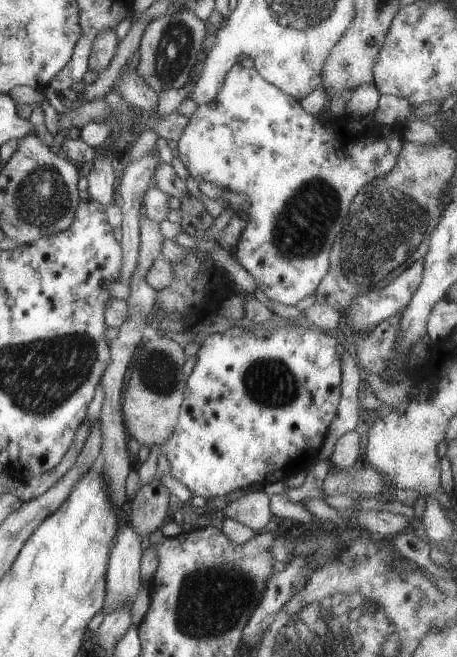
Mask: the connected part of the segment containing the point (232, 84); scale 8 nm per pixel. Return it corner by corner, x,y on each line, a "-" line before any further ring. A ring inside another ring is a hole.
235,63
225,73
215,96
208,103
200,104
195,109
181,136
176,140
179,160
187,169
188,176
191,176
195,182
211,182
211,184
215,184
223,190
247,196
247,200
249,200
249,207
246,210
247,222
241,229
241,234
239,234
236,245
232,248
231,254
251,274
256,287
263,292
269,301
294,305
305,296
314,294
327,272
329,251
336,246
338,236
345,231
348,206
351,204
351,200
367,183
374,178
386,175
393,168
403,142
402,128
400,125
380,125
375,122
372,114
366,114
358,119
349,119
343,114
339,117
331,116
329,120
320,121
317,116
307,114
293,97
283,94
266,80
261,80
261,75
256,69
244,68
239,63

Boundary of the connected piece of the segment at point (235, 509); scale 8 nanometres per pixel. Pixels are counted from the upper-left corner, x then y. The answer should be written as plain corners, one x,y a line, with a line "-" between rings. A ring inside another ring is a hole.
257,489
227,504
218,515
236,520
255,531
261,530
269,522
272,514
267,494
262,489

